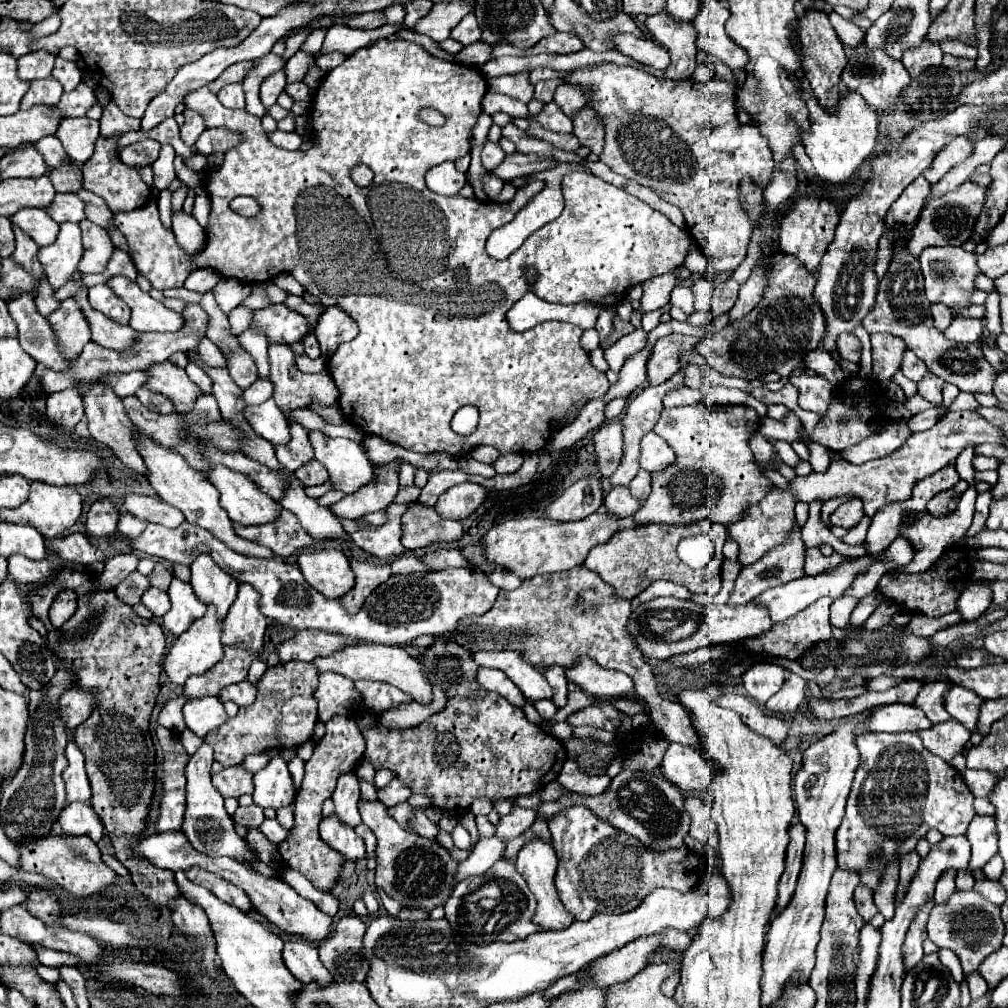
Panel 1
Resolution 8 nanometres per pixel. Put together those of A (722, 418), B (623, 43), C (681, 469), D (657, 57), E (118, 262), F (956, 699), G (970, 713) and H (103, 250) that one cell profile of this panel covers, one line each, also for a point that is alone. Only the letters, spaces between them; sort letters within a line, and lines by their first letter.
A C
B D
E
F G
H

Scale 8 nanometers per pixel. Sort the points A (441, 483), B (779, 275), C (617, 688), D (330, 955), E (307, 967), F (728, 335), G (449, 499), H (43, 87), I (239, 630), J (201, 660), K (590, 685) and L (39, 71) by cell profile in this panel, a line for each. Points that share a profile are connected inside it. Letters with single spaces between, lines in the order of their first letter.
A
B F
C K
D
E
G
H
I
J
L

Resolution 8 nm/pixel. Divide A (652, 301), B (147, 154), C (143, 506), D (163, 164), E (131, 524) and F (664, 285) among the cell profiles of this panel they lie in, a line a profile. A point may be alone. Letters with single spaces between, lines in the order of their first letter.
A F
B
C
D
E

